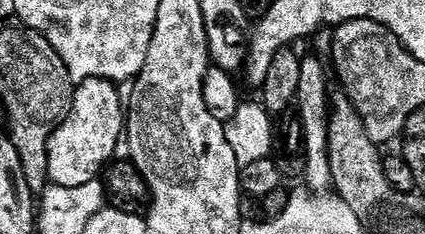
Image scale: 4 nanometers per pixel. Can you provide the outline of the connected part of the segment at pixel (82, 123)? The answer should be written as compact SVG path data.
M87 79L74 88L72 109L67 119L52 133L48 141L47 169L50 182L61 187L81 187L98 178L104 167L114 158L113 154L125 131L125 103L114 82L105 79Z

